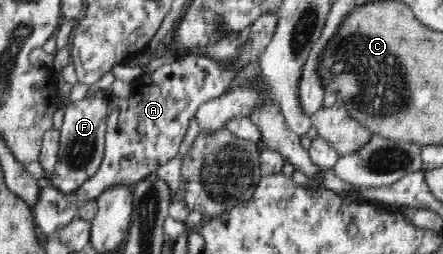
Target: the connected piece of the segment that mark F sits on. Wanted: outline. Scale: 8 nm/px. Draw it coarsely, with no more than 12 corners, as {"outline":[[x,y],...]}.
{"outline":[[107,106],[63,109],[51,183],[75,192],[102,164]]}

